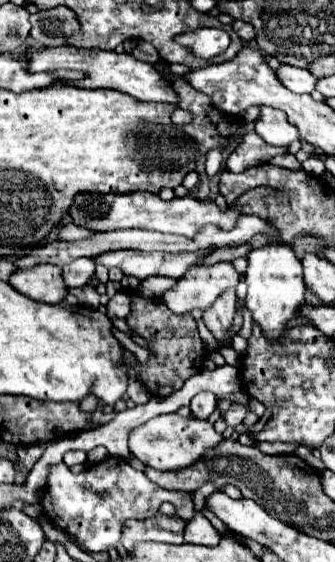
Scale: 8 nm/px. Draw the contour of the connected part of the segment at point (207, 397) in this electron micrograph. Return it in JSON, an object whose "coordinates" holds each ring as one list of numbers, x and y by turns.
{"coordinates":[[200,392,190,402,190,410,198,418,208,418,214,412,214,408,216,408,216,396,212,392]]}

